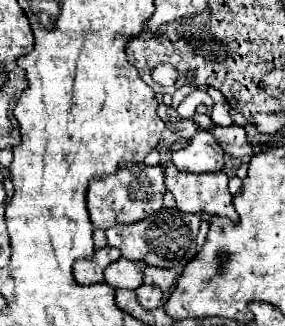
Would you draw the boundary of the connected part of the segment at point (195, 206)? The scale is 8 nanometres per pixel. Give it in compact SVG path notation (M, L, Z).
M180 171L168 179L168 191L176 197L176 205L186 213L206 211L210 215L222 215L232 221L238 213L232 205L232 195L228 191L228 175L224 171L188 175Z

